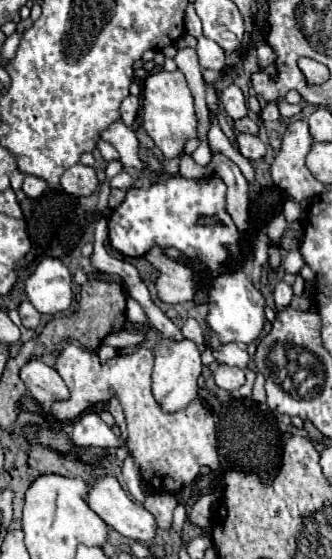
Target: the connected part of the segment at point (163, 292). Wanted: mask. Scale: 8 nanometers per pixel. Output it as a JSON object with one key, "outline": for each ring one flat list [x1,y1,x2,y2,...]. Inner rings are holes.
{"outline":[[154,246,146,254,146,258,160,272,160,276,156,280,156,290,158,290,158,298,162,302,184,304,194,298,196,280,194,280,194,270,188,264,166,256,160,246]]}

